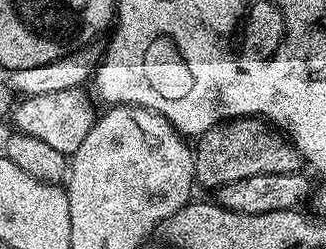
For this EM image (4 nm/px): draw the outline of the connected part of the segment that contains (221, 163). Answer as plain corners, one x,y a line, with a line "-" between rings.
258,118
229,119
218,123
194,144
195,181
201,188
218,189
241,177
257,177
257,173
293,173
304,166
303,156
282,131

